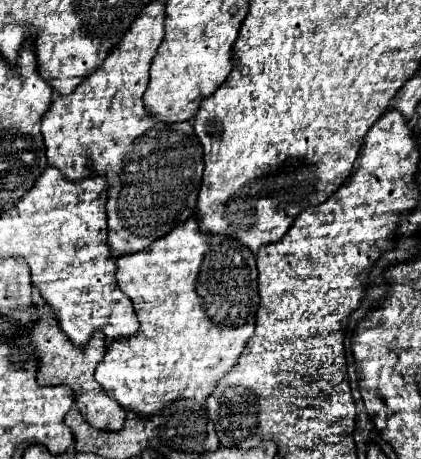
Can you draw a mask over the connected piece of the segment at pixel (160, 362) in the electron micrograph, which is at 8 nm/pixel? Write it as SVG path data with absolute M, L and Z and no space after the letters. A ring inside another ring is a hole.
M193 216L165 234L165 238L153 242L149 250L123 254L117 260L117 282L133 300L139 330L129 338L109 342L105 358L97 364L95 380L125 410L141 416L157 414L181 398L205 402L205 398L215 390L217 382L237 364L245 342L249 336L253 336L255 312L259 306L255 254L237 238L223 234L201 234L197 218Z

